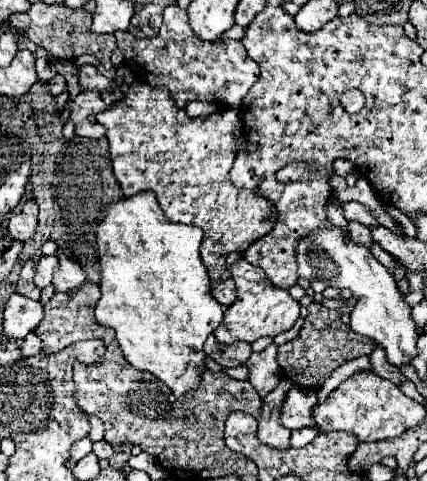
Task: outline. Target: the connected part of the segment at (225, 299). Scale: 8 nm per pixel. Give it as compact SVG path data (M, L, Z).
M134 81L130 86L123 83L120 87L123 98L97 114L97 122L107 128L107 140L109 140L109 152L111 152L111 162L113 162L113 172L115 178L121 184L123 196L133 196L135 192L151 190L157 194L157 200L165 212L165 216L177 224L191 224L201 228L203 234L203 244L201 244L201 260L211 276L211 290L213 296L219 304L229 306L235 300L235 282L225 266L225 258L231 252L243 252L247 246L261 236L269 234L275 220L277 212L275 206L247 190L239 190L233 186L229 178L229 170L235 160L235 138L233 130L241 130L243 122L239 118L237 110L227 110L223 114L211 114L211 116L199 116L199 118L189 118L183 108L177 108L173 98L165 88L155 88L146 82Z

